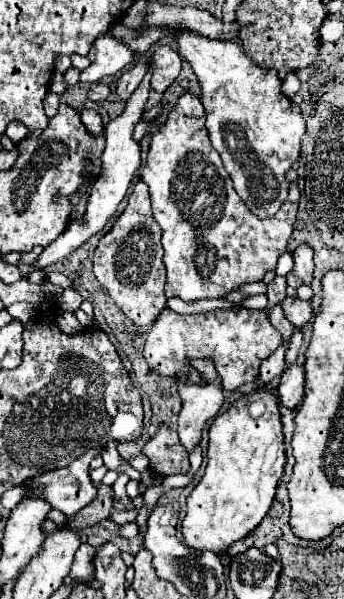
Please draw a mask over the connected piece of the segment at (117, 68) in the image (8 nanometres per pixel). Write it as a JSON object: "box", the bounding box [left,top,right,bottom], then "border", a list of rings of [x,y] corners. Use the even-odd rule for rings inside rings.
{"box":[81,34,135,82],"border":[[[105,34],[99,36],[99,40],[93,42],[89,50],[89,68],[81,70],[81,82],[99,82],[103,76],[113,76],[121,72],[125,66],[129,66],[135,60],[135,54],[121,44],[121,40],[113,40],[113,36]]]}

